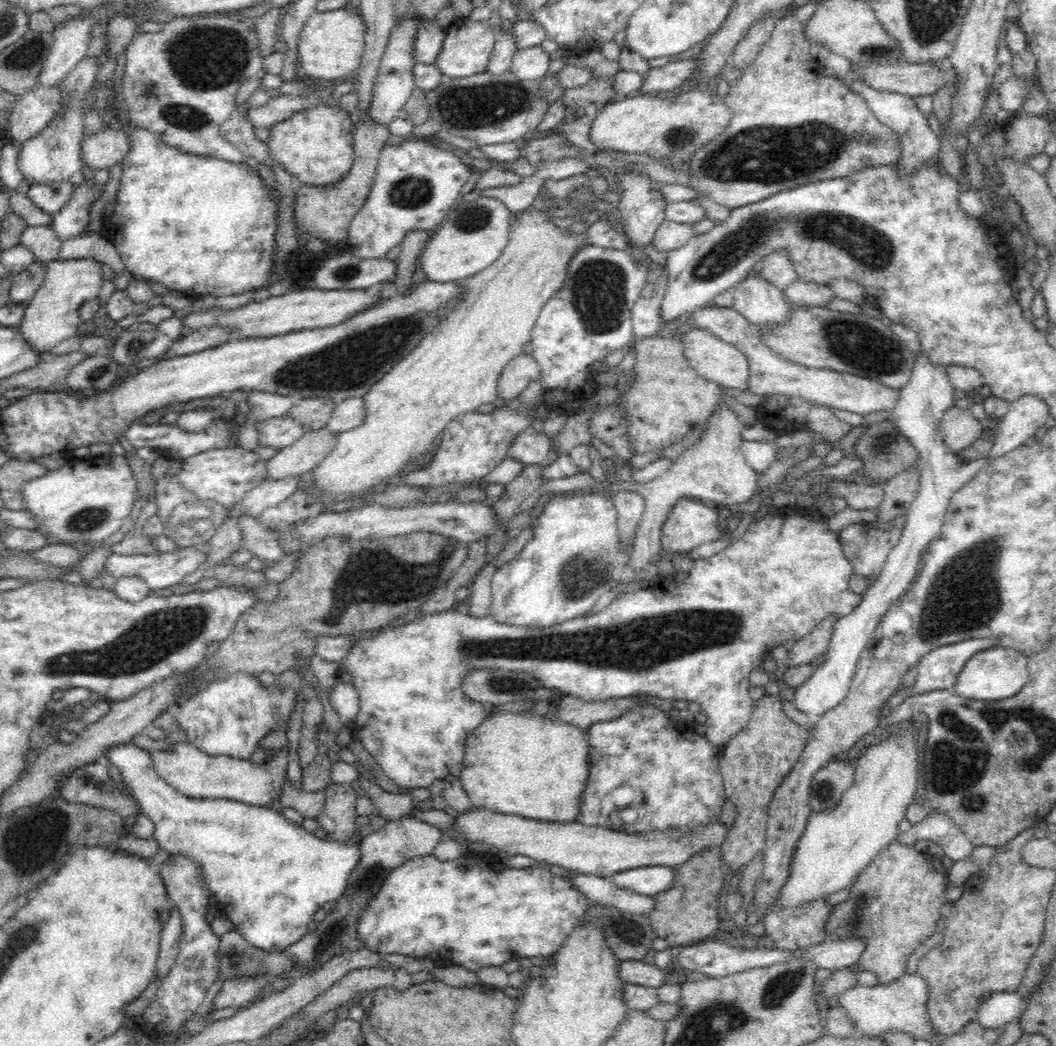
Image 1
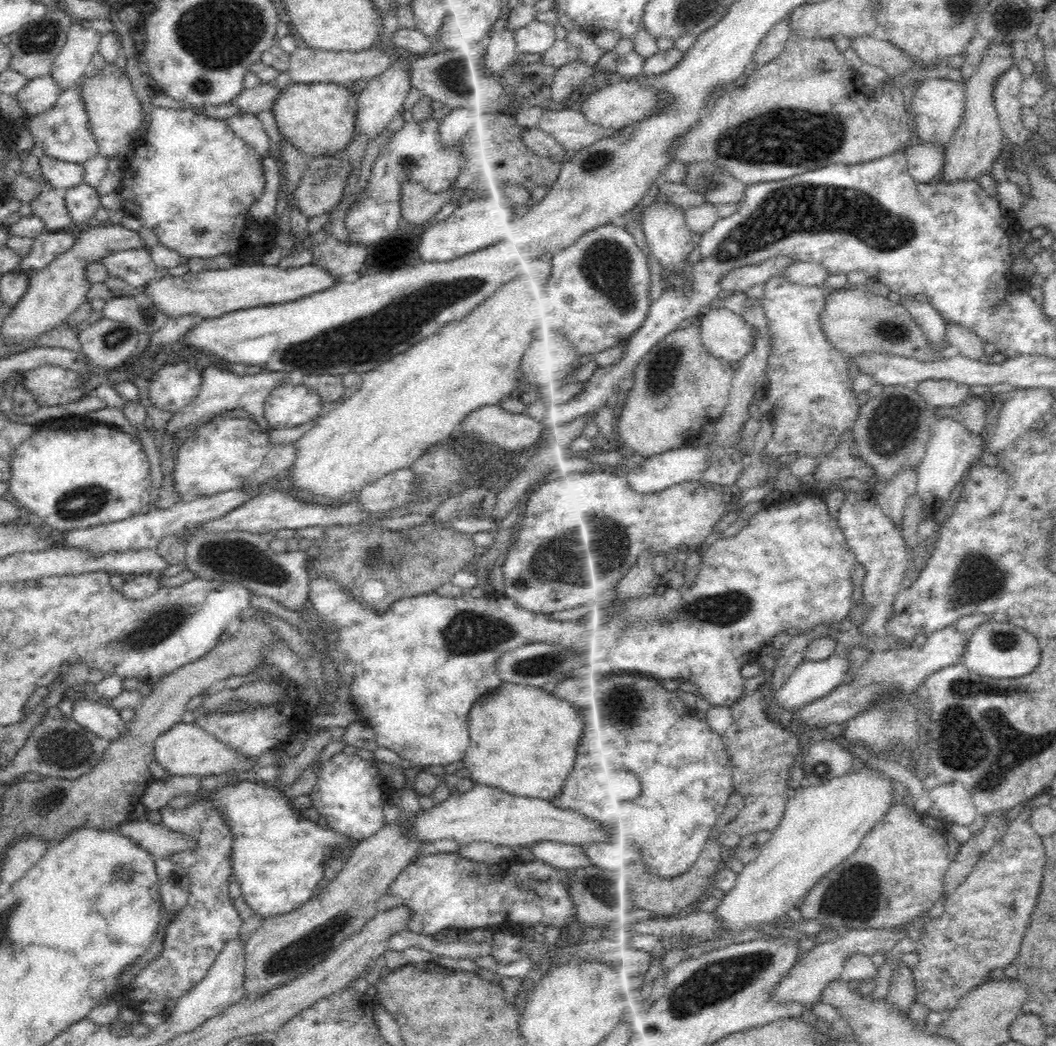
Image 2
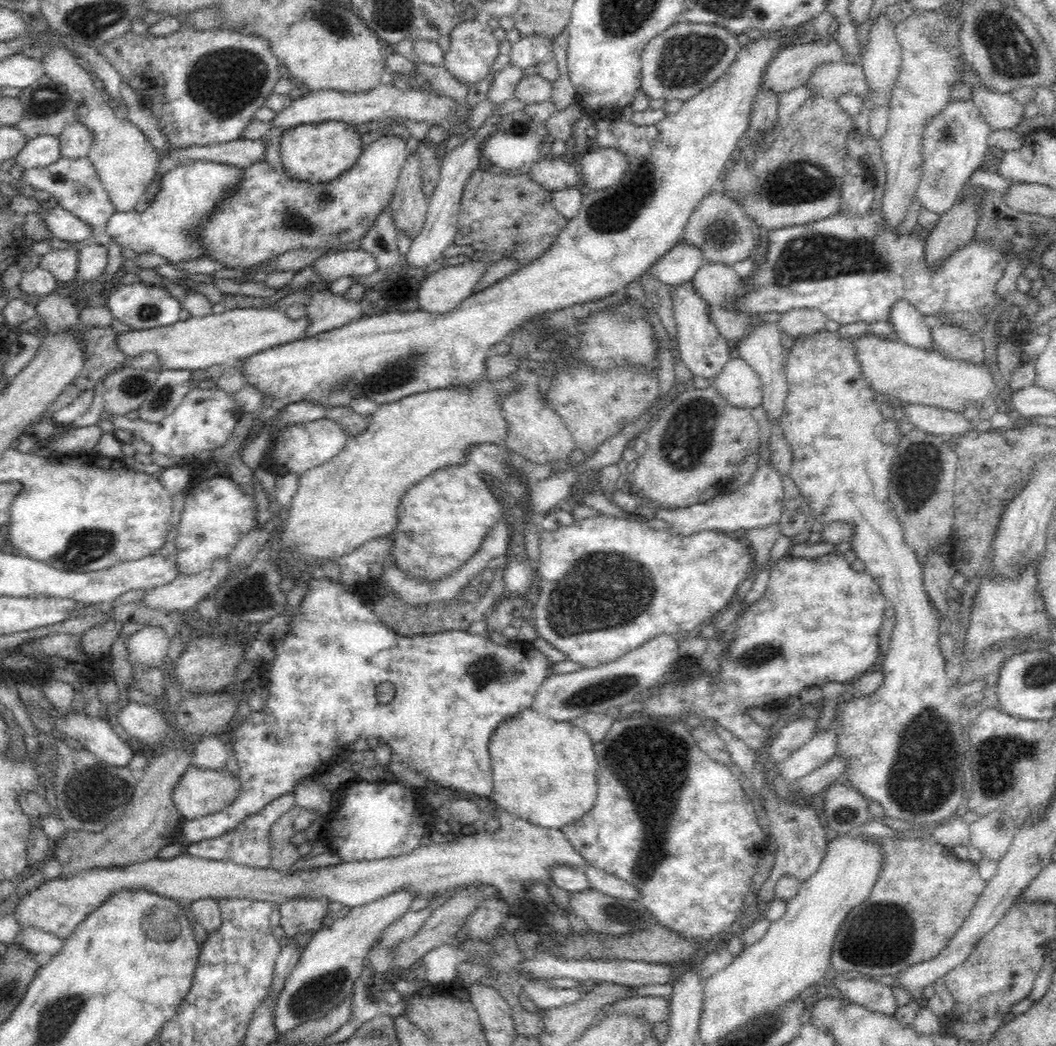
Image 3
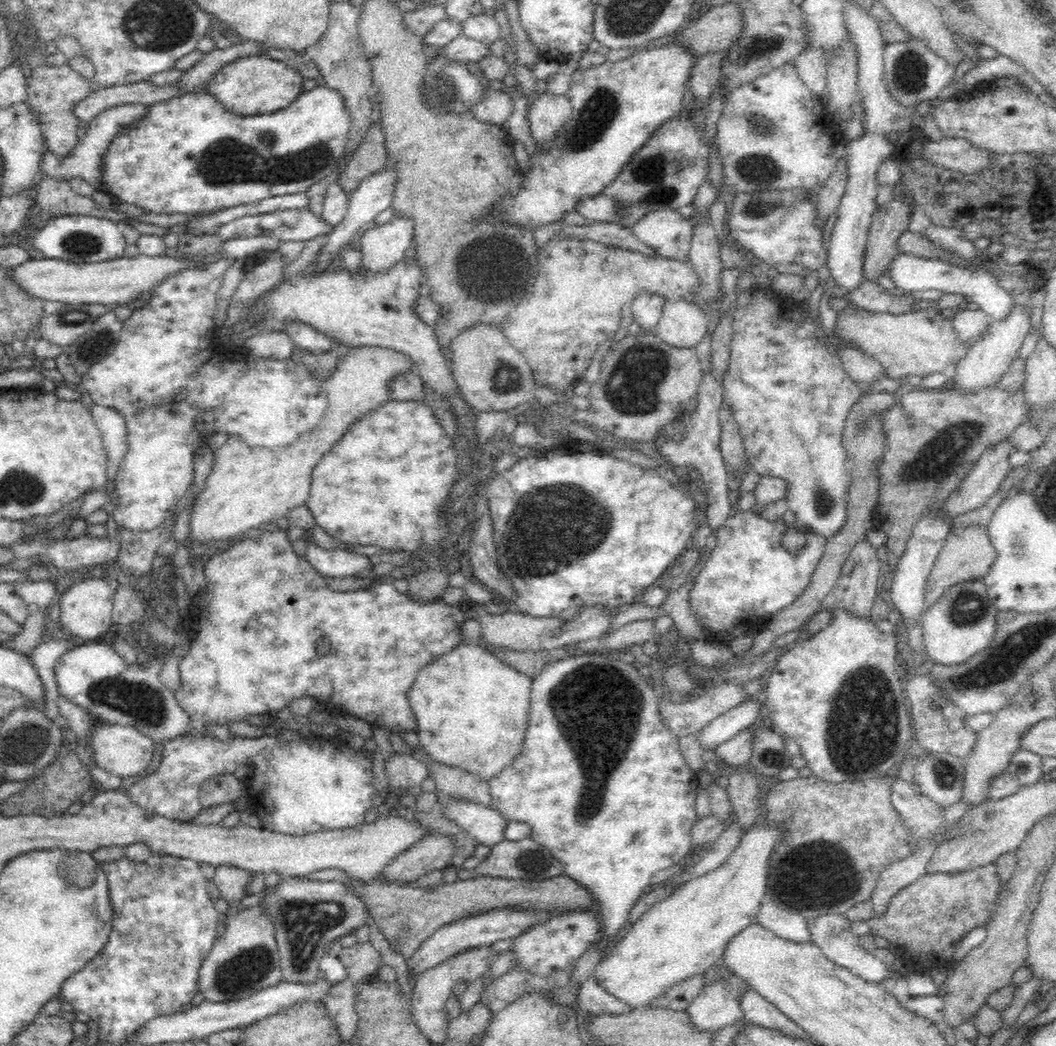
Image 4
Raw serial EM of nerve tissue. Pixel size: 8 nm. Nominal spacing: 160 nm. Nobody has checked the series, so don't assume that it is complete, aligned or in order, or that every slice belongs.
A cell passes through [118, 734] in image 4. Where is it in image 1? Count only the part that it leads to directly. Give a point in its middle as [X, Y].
[193, 773]

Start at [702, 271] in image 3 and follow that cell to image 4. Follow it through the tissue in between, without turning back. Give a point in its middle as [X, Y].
[669, 233]

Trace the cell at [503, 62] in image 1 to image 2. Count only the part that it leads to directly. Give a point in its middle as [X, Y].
[502, 48]

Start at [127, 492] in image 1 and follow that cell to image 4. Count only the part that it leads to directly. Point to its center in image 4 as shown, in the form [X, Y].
[21, 455]

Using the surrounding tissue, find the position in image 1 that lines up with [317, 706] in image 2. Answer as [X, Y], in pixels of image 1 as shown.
[304, 729]

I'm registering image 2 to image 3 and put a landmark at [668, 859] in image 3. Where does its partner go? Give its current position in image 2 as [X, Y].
[629, 813]

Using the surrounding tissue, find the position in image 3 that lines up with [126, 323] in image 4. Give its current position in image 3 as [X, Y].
[182, 389]

